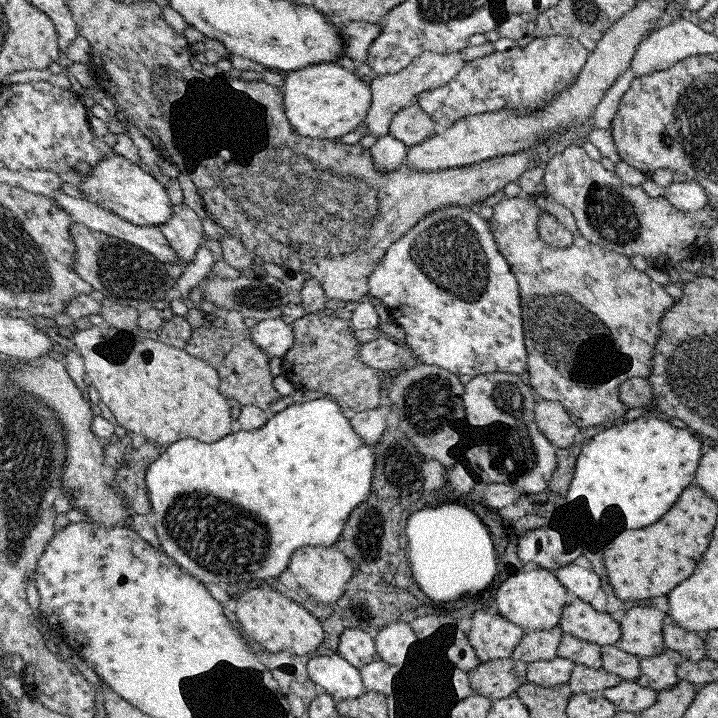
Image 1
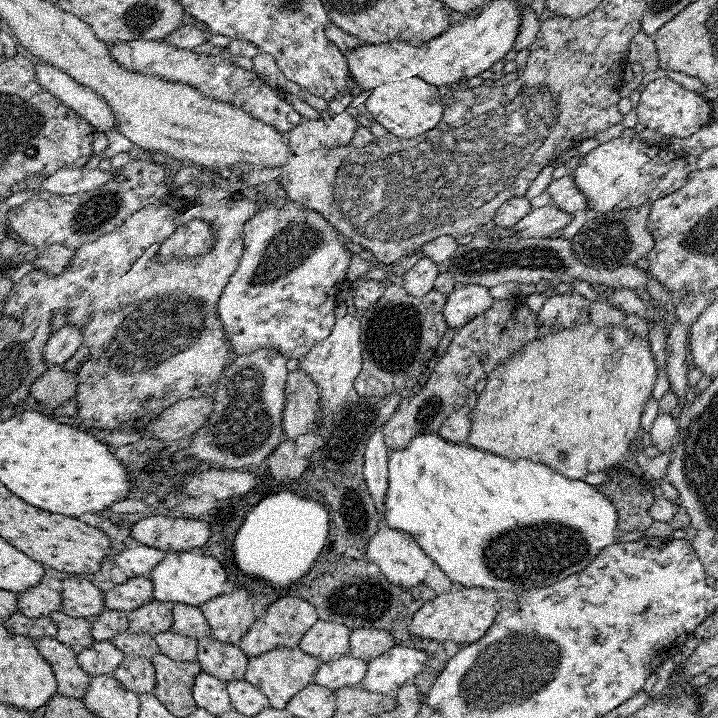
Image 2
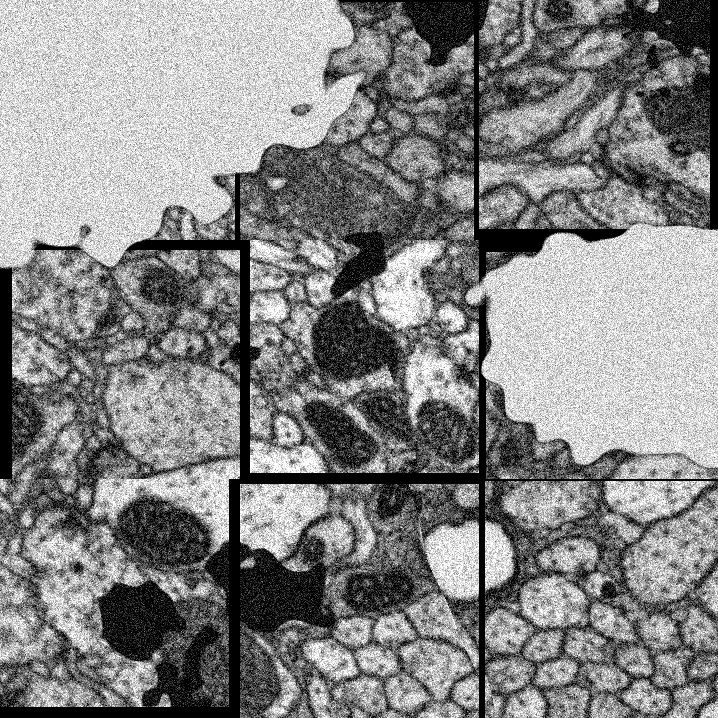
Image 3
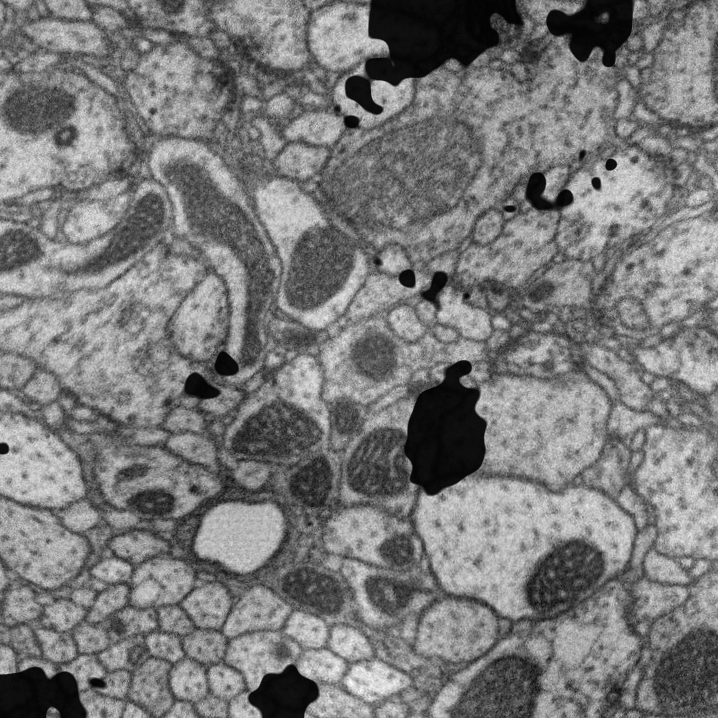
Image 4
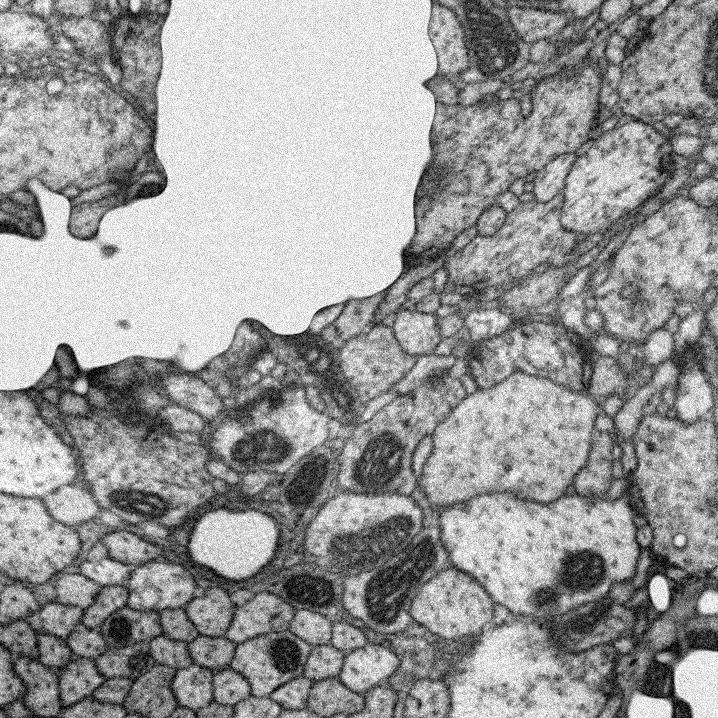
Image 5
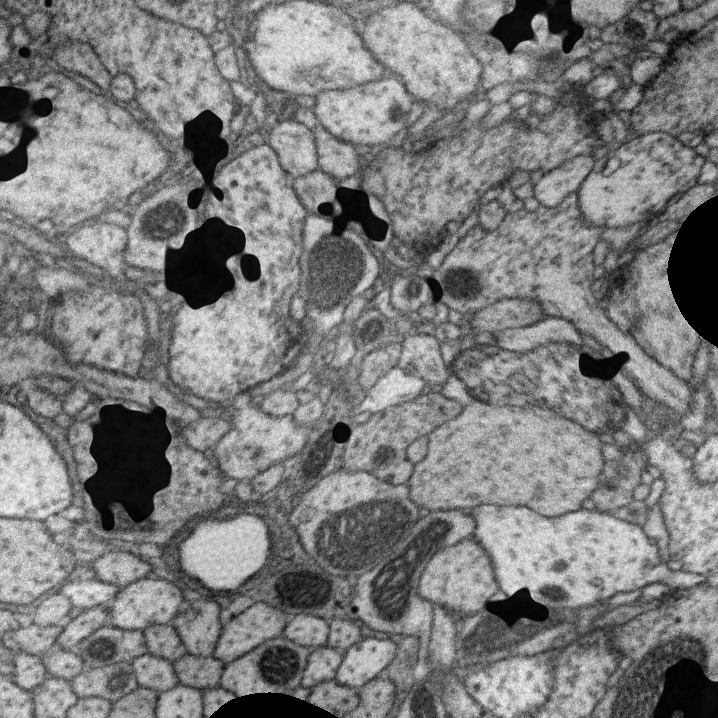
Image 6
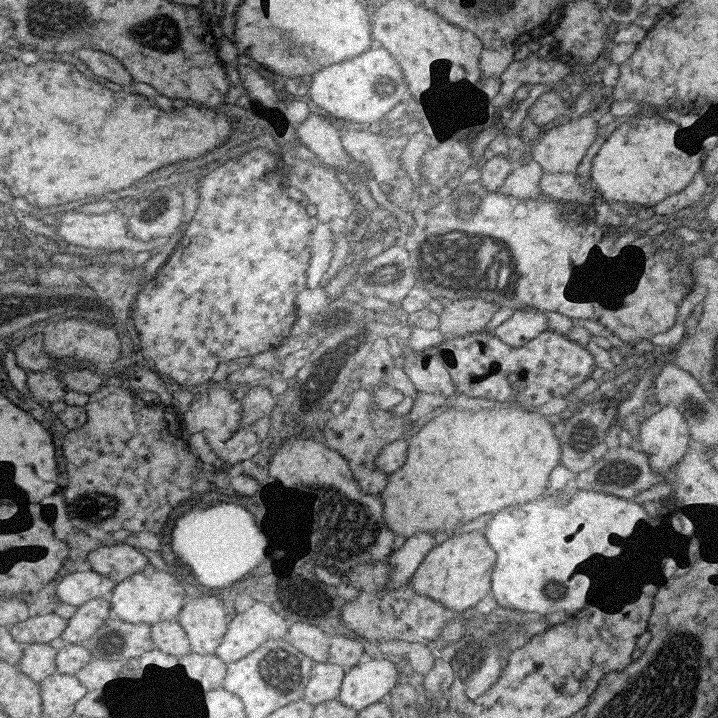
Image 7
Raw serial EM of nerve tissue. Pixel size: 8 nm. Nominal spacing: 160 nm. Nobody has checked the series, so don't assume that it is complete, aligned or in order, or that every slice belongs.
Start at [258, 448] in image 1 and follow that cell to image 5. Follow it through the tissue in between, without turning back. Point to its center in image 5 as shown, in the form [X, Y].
[535, 561]

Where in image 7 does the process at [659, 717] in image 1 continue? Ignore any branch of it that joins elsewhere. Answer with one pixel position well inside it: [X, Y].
[21, 696]

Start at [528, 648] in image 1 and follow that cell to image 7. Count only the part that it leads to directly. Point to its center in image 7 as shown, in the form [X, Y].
[171, 637]

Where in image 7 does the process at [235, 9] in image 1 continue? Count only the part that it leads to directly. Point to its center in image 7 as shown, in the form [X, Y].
[278, 15]

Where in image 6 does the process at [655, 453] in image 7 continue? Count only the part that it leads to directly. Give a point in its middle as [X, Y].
[714, 457]

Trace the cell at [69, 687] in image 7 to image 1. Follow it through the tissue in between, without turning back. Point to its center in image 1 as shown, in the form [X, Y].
[628, 696]

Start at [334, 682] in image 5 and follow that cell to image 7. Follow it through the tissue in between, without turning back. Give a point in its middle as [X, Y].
[334, 717]

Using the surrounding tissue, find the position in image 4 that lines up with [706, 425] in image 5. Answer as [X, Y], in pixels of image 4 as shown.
[713, 416]

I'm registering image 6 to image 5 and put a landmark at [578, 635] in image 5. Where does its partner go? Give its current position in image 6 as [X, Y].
[572, 624]

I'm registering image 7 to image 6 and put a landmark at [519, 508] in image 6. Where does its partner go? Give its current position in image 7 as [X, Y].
[500, 503]

